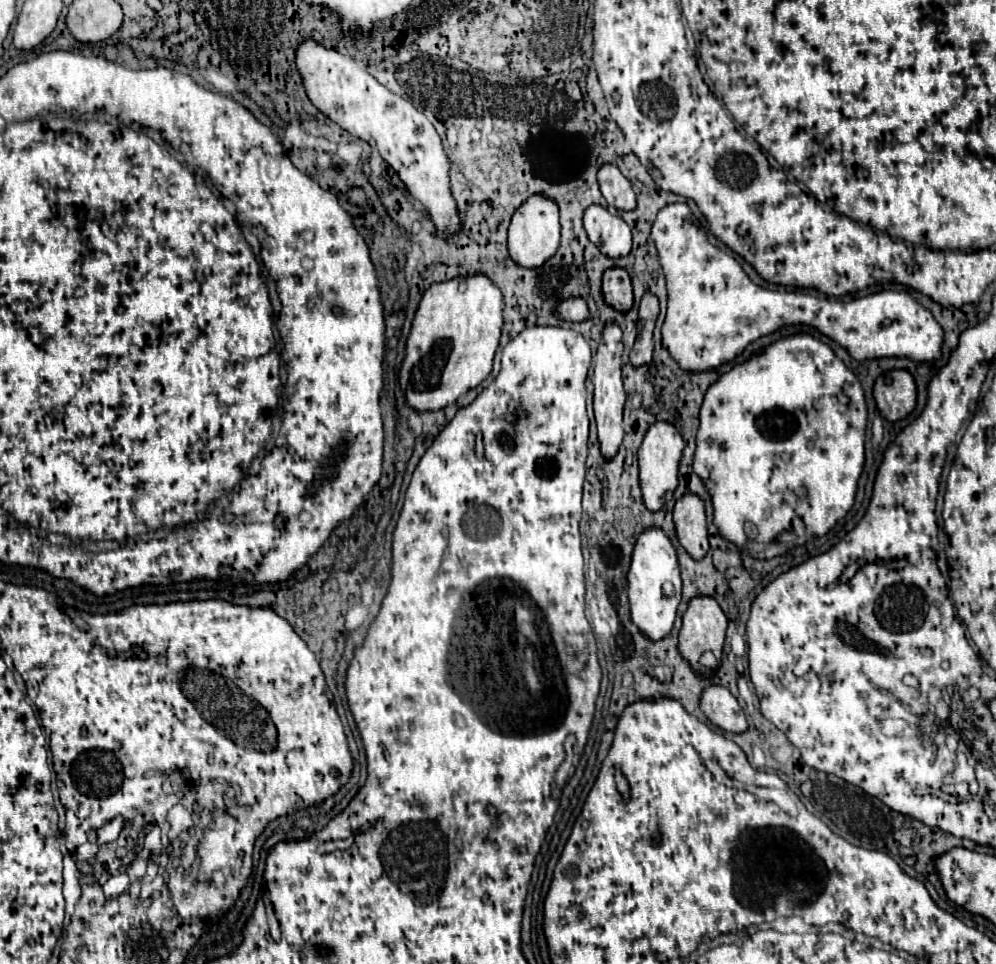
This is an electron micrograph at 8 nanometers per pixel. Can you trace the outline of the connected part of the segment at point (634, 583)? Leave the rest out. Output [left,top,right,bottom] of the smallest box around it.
[627,528,681,640]

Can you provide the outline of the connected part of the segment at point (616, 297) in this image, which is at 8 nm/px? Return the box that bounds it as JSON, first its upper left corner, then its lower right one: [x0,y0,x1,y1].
[603,268,633,312]

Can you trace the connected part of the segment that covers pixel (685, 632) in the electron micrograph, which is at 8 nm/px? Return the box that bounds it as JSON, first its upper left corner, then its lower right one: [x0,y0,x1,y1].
[679,596,727,670]

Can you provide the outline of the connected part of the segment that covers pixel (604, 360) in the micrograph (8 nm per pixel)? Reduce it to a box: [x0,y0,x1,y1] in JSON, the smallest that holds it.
[593,324,625,460]

